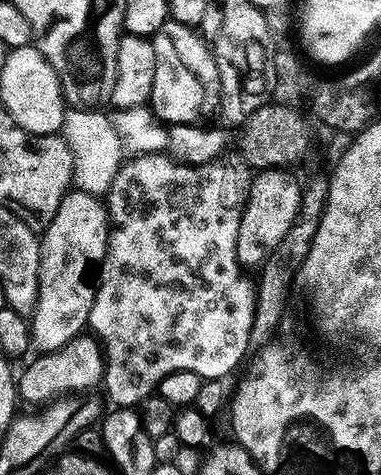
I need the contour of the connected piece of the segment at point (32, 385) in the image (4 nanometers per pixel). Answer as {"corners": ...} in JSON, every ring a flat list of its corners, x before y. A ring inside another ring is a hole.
{"corners":[[90,334,77,337,69,346,56,352,44,352,17,380,17,396,20,401,28,404,28,409,39,410,66,397,78,397,78,392,91,394,103,382,103,346]]}

